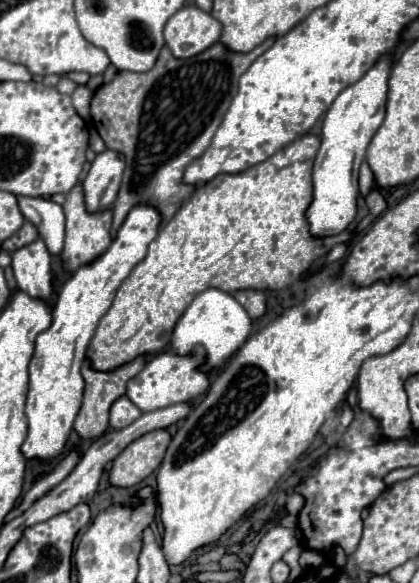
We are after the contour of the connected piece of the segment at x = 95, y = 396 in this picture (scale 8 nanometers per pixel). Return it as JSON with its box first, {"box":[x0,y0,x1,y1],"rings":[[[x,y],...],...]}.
{"box":[74,356,146,440],"rings":[[[140,356],[140,358],[136,358],[134,362],[124,364],[124,366],[120,366],[120,368],[114,370],[114,372],[96,372],[96,370],[90,368],[88,360],[82,364],[82,376],[84,376],[86,388],[84,388],[84,402],[82,402],[82,408],[80,408],[80,412],[78,412],[78,416],[76,416],[76,422],[74,422],[74,430],[78,432],[78,436],[80,436],[82,440],[96,440],[96,438],[100,438],[100,436],[106,432],[110,406],[112,406],[120,396],[126,394],[126,384],[128,384],[128,380],[132,380],[132,378],[144,368],[144,362],[146,362],[146,358]]]}

